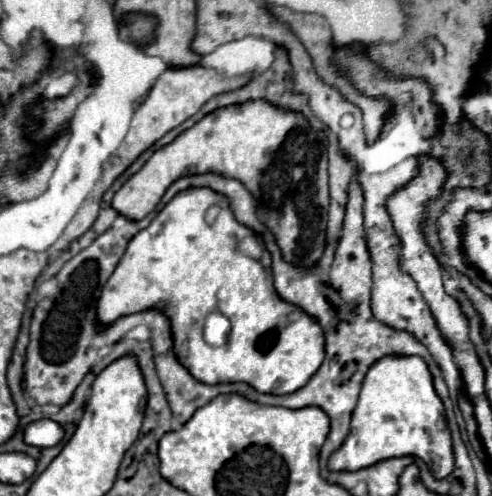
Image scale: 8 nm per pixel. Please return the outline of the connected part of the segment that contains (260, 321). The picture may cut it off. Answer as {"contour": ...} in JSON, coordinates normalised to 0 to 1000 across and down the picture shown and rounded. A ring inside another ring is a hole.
{"contour":[[[376,381],[376,389],[360,389],[360,397],[319,429],[307,454],[262,486],[250,522],[209,579],[197,623],[201,651],[222,655],[250,635],[327,619],[348,643],[360,724],[400,768],[425,776],[449,768],[498,768],[522,788],[555,796],[583,796],[620,780],[628,760],[636,760],[661,724],[661,675],[652,671],[652,655],[644,655],[644,647],[636,647],[636,639],[616,623],[563,599],[563,583],[555,583],[547,506],[535,506],[526,522],[514,522],[486,502],[486,474],[502,470],[510,466],[474,438],[465,397],[433,389],[433,381]],[[437,627],[453,631],[470,647],[465,688],[449,700],[433,700],[413,683],[417,643]]]}

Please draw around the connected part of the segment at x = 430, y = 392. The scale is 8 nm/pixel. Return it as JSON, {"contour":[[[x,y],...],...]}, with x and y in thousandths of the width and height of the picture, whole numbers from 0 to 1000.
{"contour":[[[783,716],[754,736],[713,841],[713,869],[701,893],[669,921],[669,946],[726,950],[815,917],[856,921],[880,942],[876,954],[888,966],[921,950],[921,901],[904,821],[884,792],[872,740],[848,716]]]}

